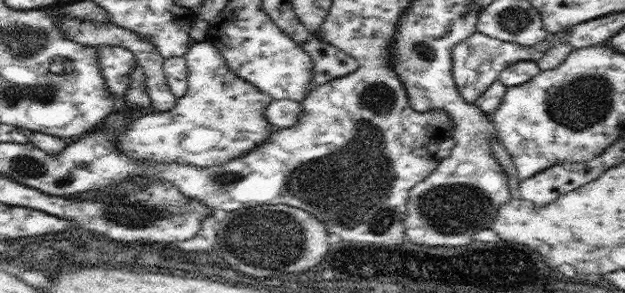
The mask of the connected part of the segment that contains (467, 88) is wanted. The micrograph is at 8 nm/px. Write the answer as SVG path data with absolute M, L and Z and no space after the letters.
M474 32L468 39L462 40L460 44L456 44L452 51L452 74L463 99L472 104L479 96L482 96L488 87L494 83L499 74L510 64L514 64L520 60L532 60L538 62L544 53L548 51L548 47L554 44L556 37L549 34L546 41L536 46L522 46L515 43L503 42L482 34Z

